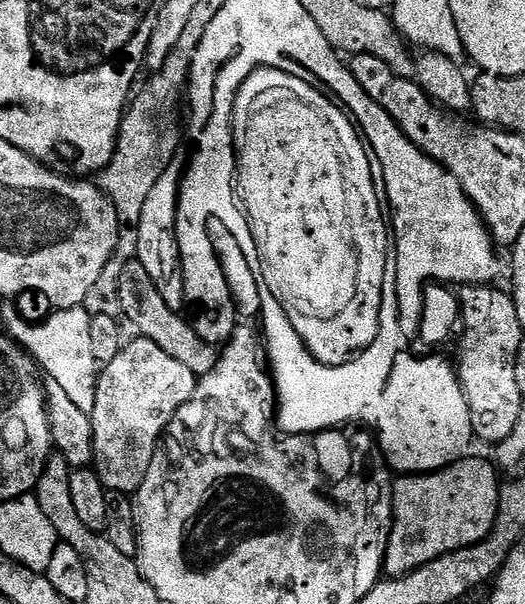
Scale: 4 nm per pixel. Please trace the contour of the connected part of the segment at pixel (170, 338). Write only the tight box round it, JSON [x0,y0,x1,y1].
[119,259,219,375]

